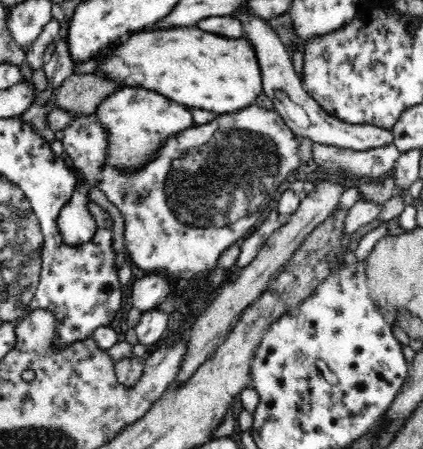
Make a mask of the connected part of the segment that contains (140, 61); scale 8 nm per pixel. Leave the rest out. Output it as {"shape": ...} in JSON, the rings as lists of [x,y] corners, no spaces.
{"shape":[[[192,27],[170,28],[142,35],[134,35],[104,60],[100,60],[98,73],[110,77],[112,81],[122,81],[123,86],[133,86],[156,90],[176,102],[182,102],[190,108],[204,108],[216,114],[229,114],[243,110],[244,106],[255,106],[256,98],[264,93],[262,75],[258,68],[258,60],[251,40],[246,38],[226,38],[218,34],[210,34]]]}

